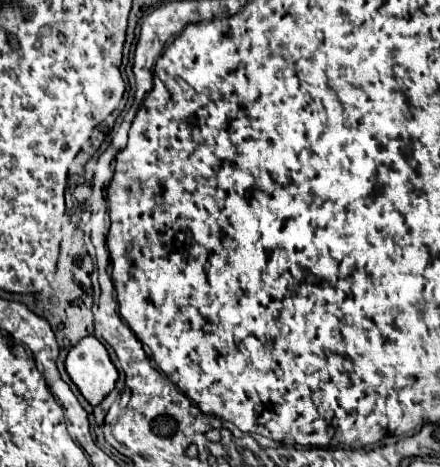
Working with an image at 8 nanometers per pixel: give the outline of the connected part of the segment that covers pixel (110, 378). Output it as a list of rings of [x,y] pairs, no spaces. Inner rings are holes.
[[[93,335],[81,339],[69,351],[65,369],[91,405],[99,405],[117,381],[117,369],[109,359],[107,349]]]

